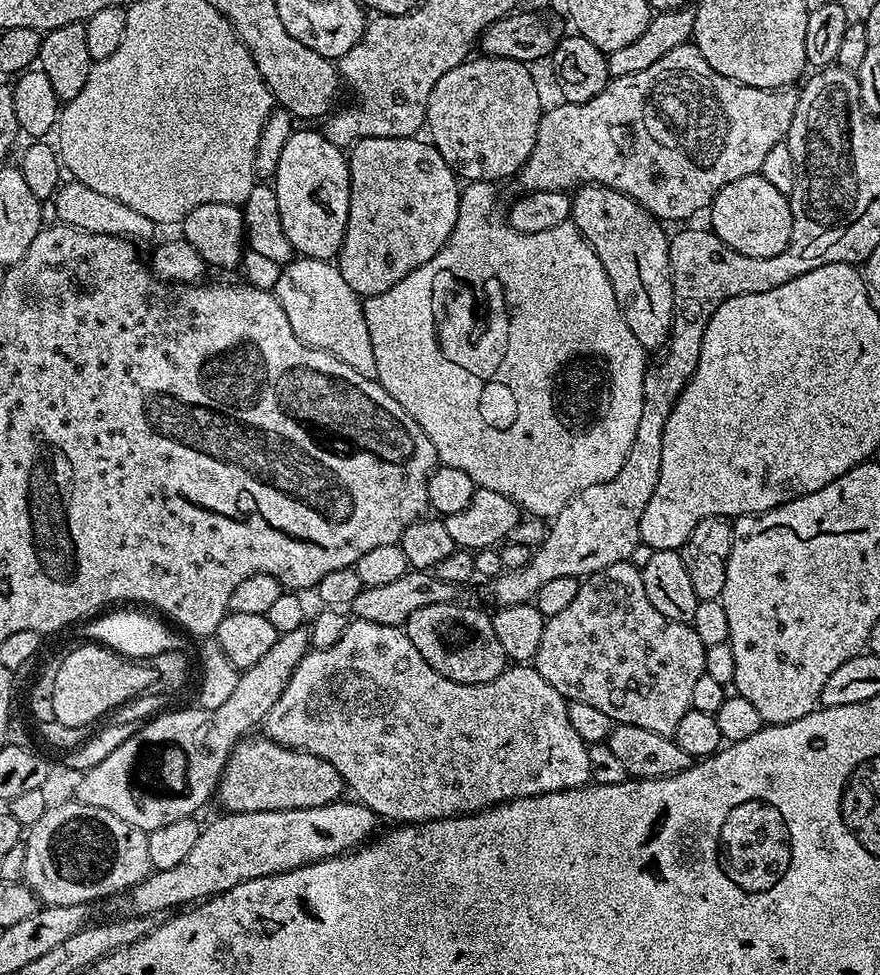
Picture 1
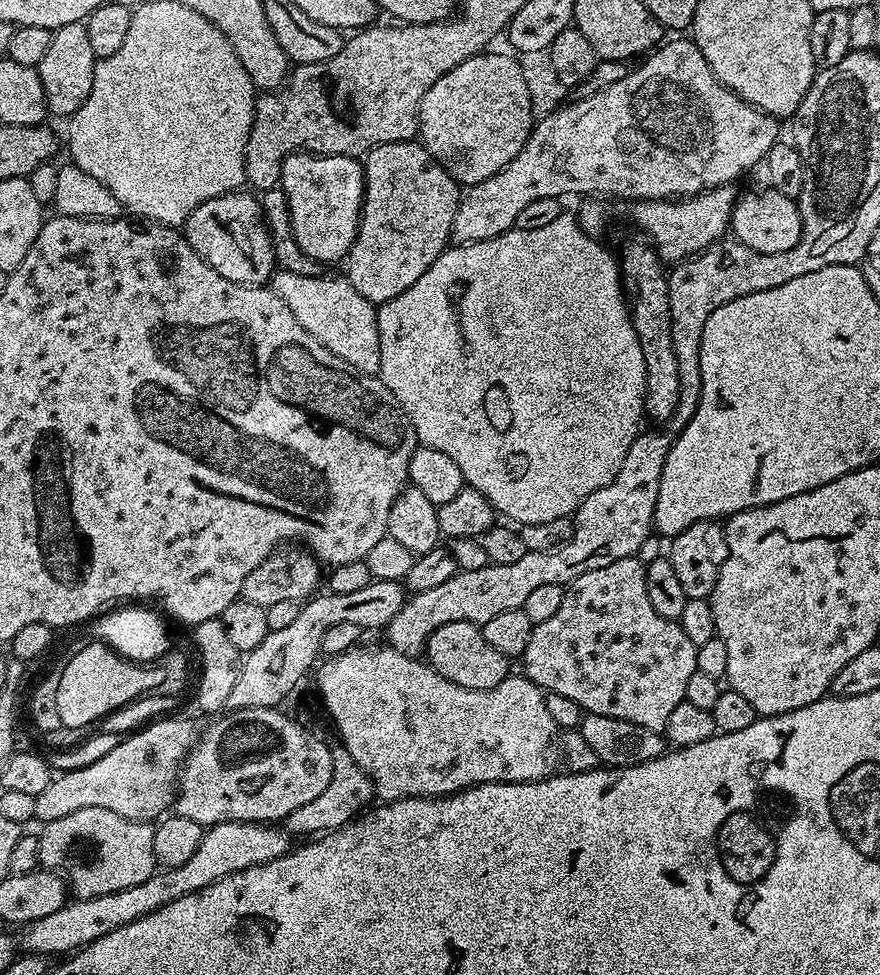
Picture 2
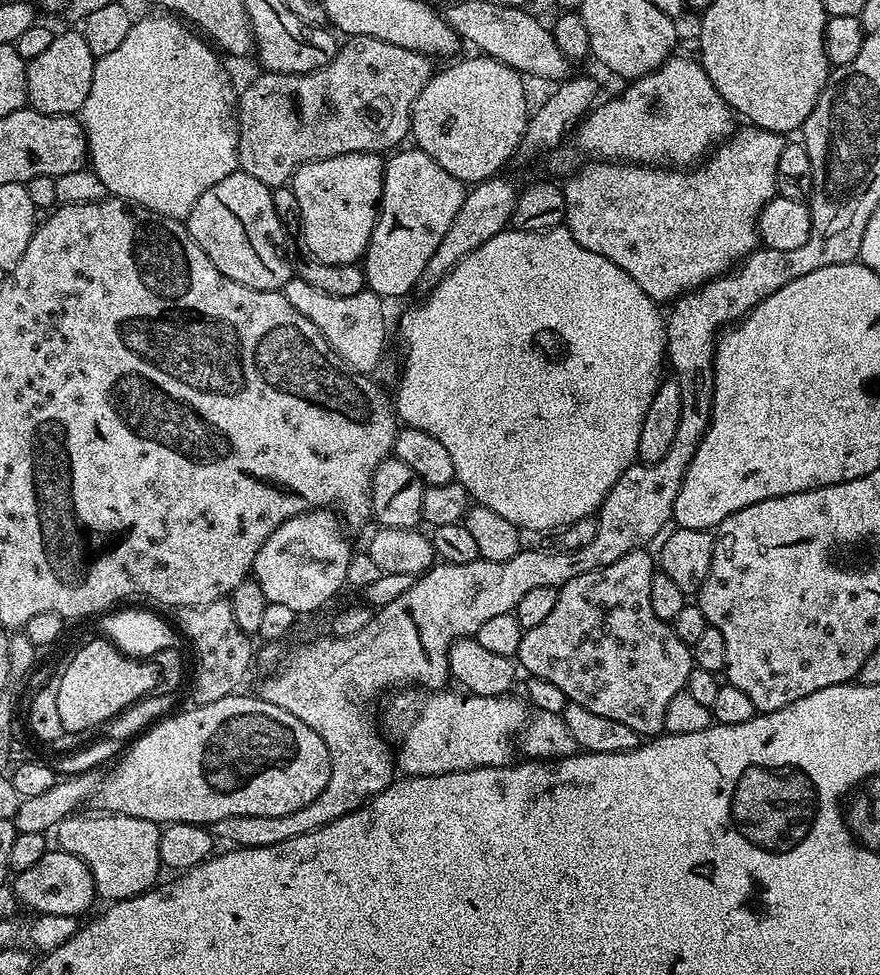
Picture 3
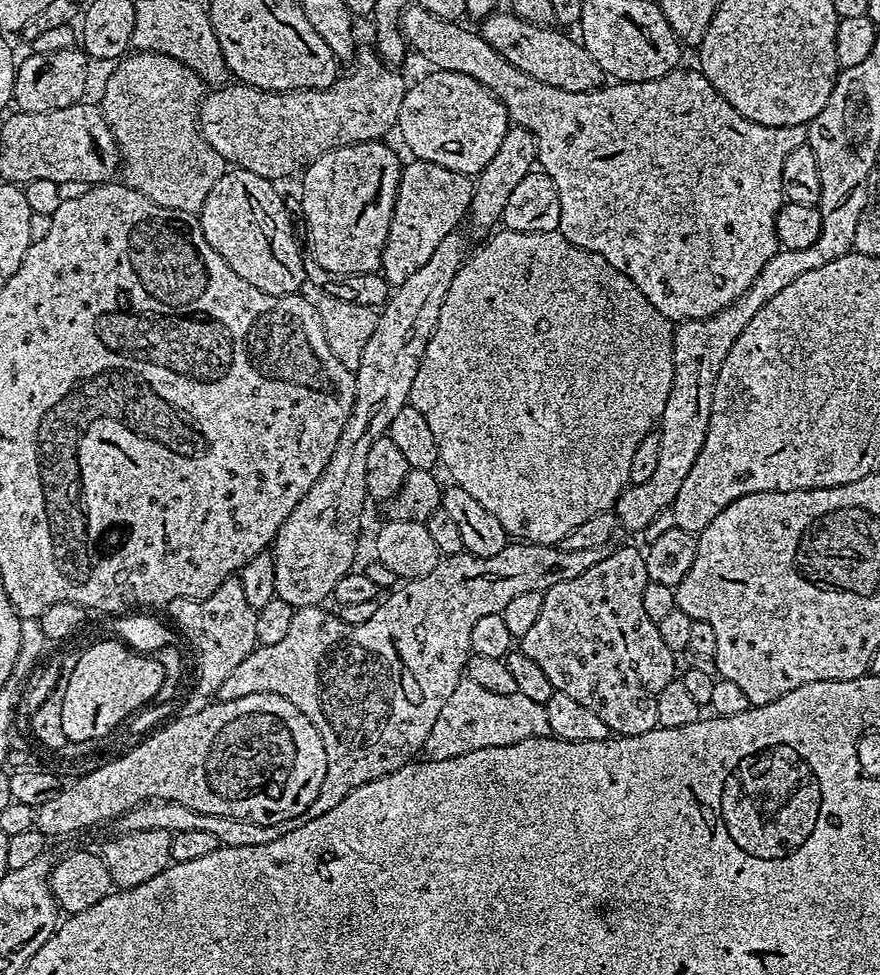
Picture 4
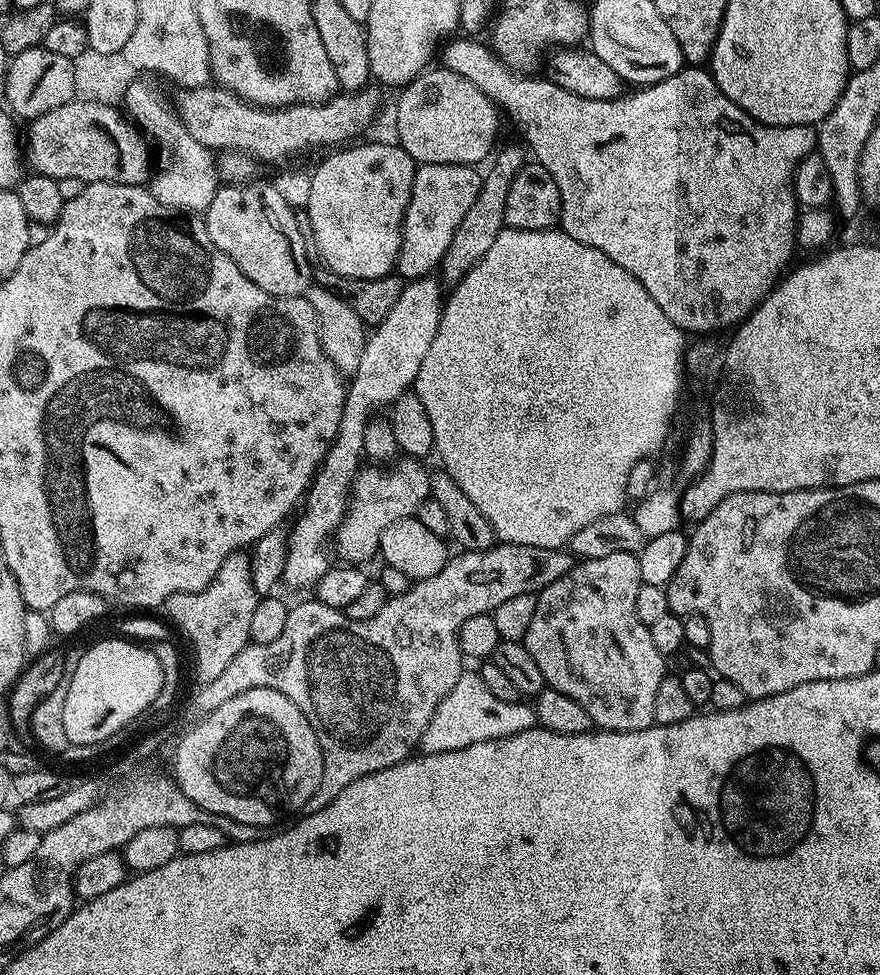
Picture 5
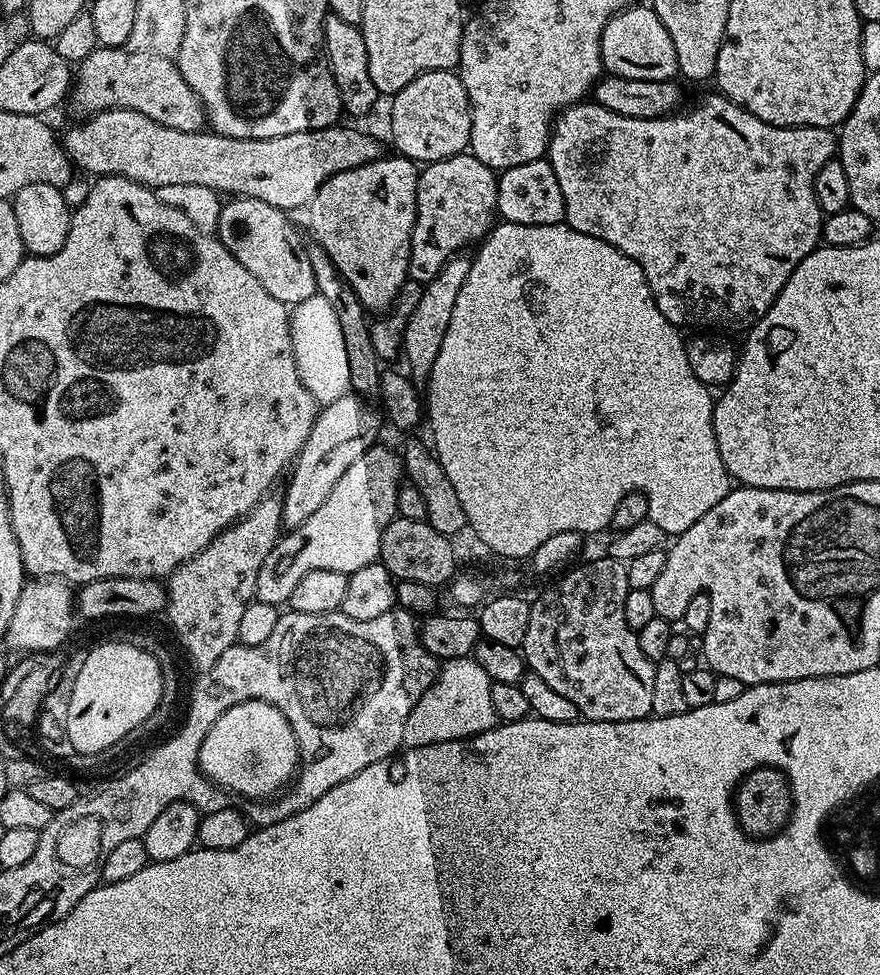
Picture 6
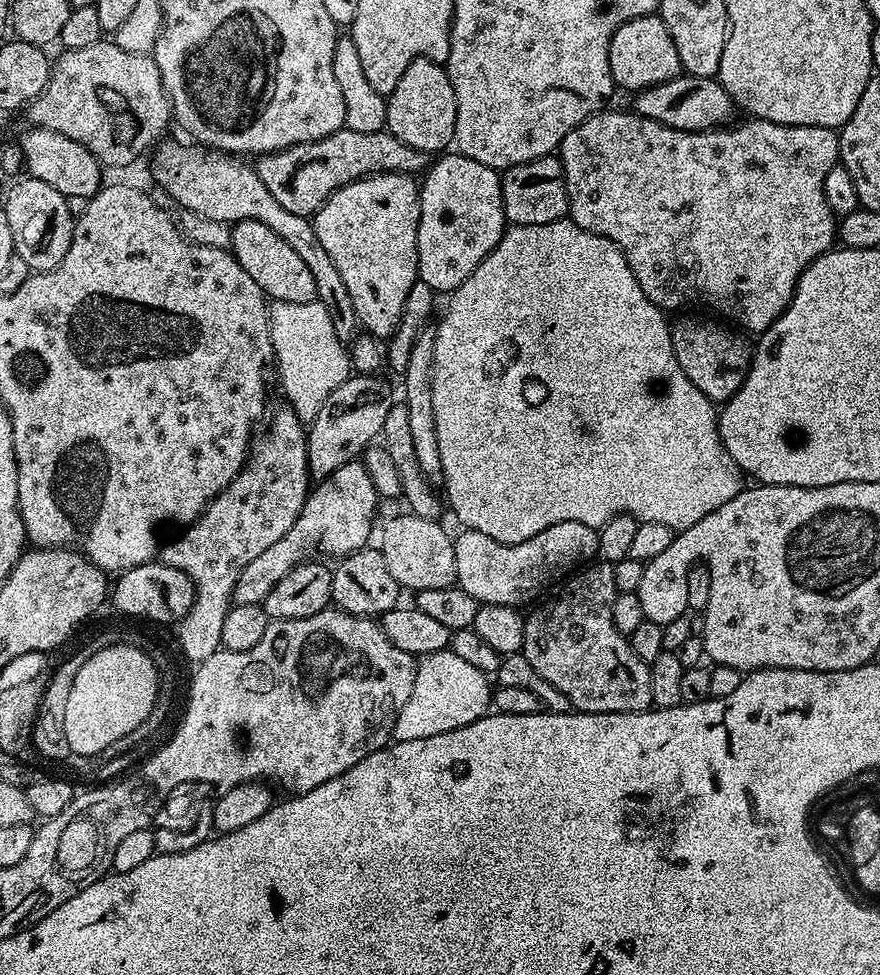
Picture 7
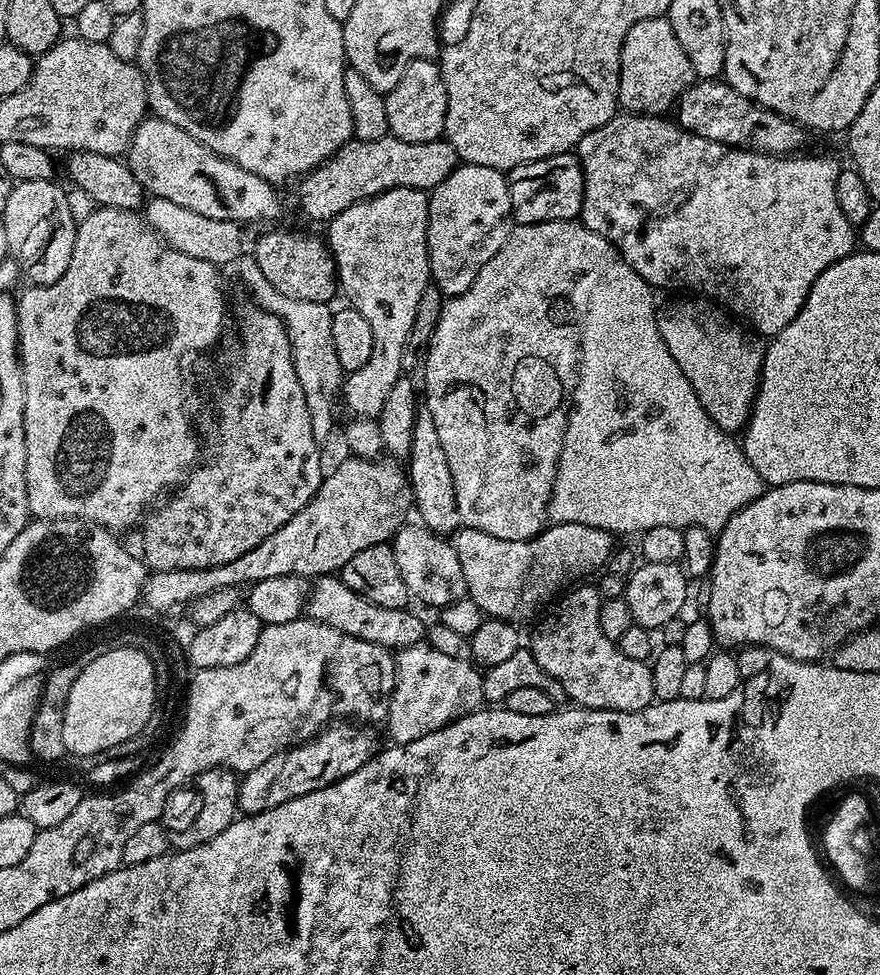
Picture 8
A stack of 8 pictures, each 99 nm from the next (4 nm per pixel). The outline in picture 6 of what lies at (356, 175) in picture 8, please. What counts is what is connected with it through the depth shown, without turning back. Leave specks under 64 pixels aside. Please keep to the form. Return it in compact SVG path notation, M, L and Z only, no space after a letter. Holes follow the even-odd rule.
M107 108L105 112L93 112L81 120L84 120L81 124L62 132L62 143L73 165L77 169L85 168L86 171L93 172L93 177L125 176L127 180L153 190L162 186L206 186L221 194L232 192L228 194L236 198L258 198L262 202L270 202L270 206L285 210L303 209L311 205L318 190L334 174L366 166L380 159L386 152L386 148L370 133L359 132L356 128L340 128L341 126L282 134L282 138L230 138L211 130L174 130L146 118L146 114L138 114L125 108Z

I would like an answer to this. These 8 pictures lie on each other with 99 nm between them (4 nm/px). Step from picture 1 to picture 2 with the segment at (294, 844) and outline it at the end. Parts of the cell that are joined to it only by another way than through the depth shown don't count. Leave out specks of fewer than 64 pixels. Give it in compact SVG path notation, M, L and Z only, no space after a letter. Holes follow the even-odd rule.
M235 820L211 825L202 838L202 846L190 857L190 862L182 862L182 866L165 868L152 873L146 882L138 882L138 886L130 886L126 890L114 890L114 894L98 894L98 898L72 898L54 914L46 914L46 918L38 918L19 929L18 944L25 953L53 958L64 958L75 954L90 942L102 938L102 934L110 934L110 930L118 930L118 926L126 926L178 898L191 892L201 892L206 886L234 874L238 870L246 870L250 866L258 866L262 862L274 862L274 858L282 858L293 847L294 840L283 827L273 826L268 822L251 820Z

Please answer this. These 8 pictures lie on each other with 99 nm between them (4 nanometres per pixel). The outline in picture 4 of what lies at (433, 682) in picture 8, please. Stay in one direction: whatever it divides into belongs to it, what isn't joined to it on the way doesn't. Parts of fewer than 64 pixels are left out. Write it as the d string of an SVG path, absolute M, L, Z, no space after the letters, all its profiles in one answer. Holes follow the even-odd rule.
M465 678L458 682L458 686L454 686L454 694L450 694L446 706L442 706L442 711L438 713L434 727L430 729L422 752L429 760L445 760L446 758L458 758L458 754L466 754L490 746L510 746L526 739L551 736L550 721L546 718L546 710L543 704L533 702L532 699L526 698L526 694L521 692L515 692L509 696L493 694L491 690L485 690L484 687L478 686L478 682Z

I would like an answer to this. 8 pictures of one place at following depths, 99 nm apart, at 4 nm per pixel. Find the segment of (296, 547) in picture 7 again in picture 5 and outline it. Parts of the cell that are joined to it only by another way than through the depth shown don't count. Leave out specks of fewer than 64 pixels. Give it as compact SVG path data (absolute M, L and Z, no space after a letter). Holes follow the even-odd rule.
M401 455L397 468L361 467L350 484L350 495L343 509L343 516L335 529L336 552L341 561L353 566L363 565L363 560L375 557L380 551L382 533L386 526L394 526L402 518L413 515L417 505L429 499L429 473L420 469L421 461Z

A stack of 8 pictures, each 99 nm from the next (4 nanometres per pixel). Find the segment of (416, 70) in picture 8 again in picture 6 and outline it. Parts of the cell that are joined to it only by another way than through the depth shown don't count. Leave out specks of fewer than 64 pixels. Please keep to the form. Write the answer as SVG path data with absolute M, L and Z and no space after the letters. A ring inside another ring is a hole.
M455 71L423 72L421 76L414 78L414 82L391 97L390 104L392 140L396 143L395 151L399 155L425 165L459 156L468 148L472 111L466 86L462 86Z

